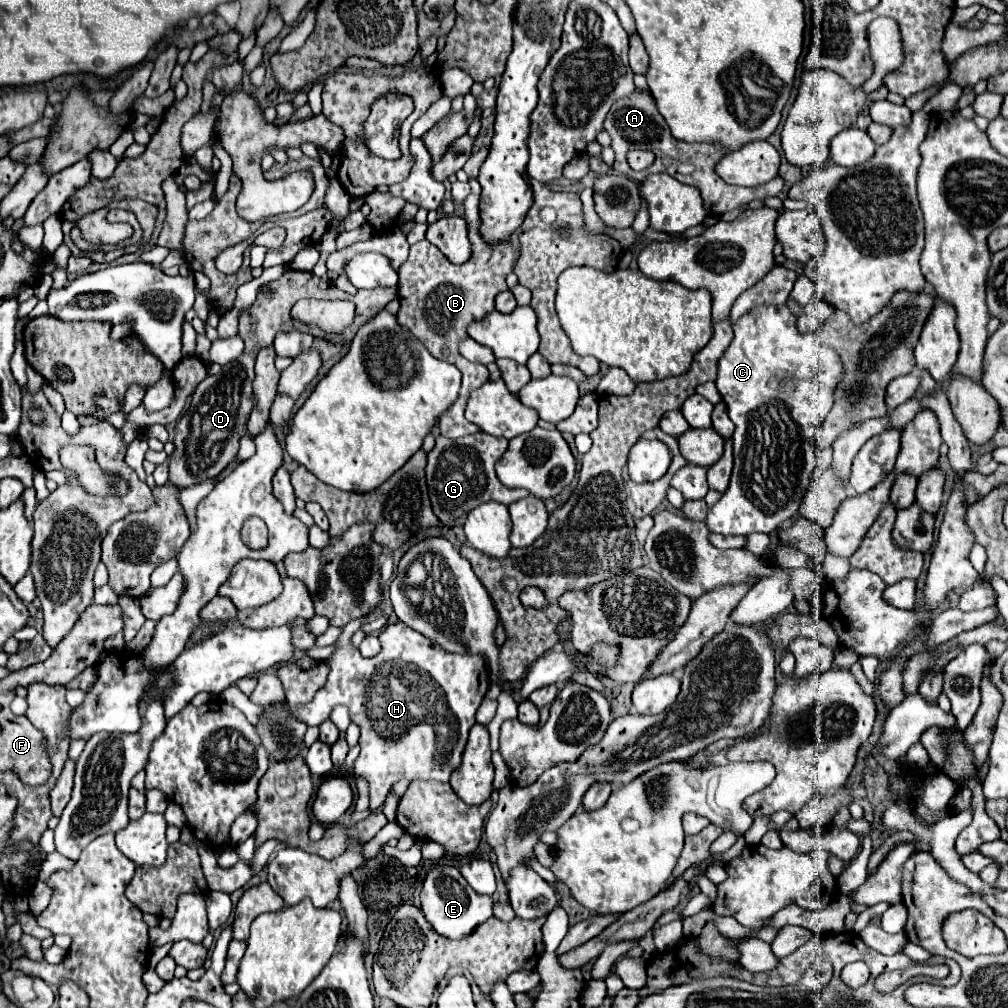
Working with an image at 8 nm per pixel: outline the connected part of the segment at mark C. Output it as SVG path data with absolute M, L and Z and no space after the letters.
M784 304L784 306L756 306L752 308L750 312L746 312L744 316L740 316L734 324L734 340L730 344L730 348L726 350L726 354L720 358L718 362L718 378L716 378L716 386L718 386L718 392L722 394L722 402L726 404L726 410L728 410L728 416L730 420L736 424L736 430L734 430L734 470L732 470L732 480L730 480L730 486L726 490L726 494L708 510L706 514L706 526L710 532L716 532L716 534L738 534L738 536L748 536L752 532L764 532L764 534L772 534L778 530L778 526L788 520L790 516L794 516L798 512L798 506L804 498L804 494L808 492L808 486L810 486L810 472L814 470L814 440L816 440L816 424L822 424L822 420L828 416L832 404L834 404L834 392L840 384L840 380L844 378L844 364L838 356L838 352L834 348L826 348L826 344L820 344L816 334L808 332L808 334L800 334L798 328L796 328L796 316L790 312L790 308Z

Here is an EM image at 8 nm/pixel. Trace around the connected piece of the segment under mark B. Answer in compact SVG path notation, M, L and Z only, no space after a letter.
M468 178L468 184L472 190L464 202L464 208L466 208L466 220L468 220L468 238L472 240L472 258L456 266L436 246L428 244L428 240L422 240L410 248L410 256L406 264L400 268L400 282L398 282L398 296L400 296L398 324L408 328L434 358L450 362L462 372L460 394L456 402L452 404L452 408L448 408L448 412L444 412L444 416L440 416L438 420L440 432L446 438L460 438L460 436L480 432L476 424L464 418L464 408L466 408L468 394L480 388L488 380L488 368L482 364L472 364L464 356L460 356L458 342L468 338L466 326L470 322L482 320L494 310L494 298L498 292L508 290L506 276L512 272L514 262L518 258L518 252L512 248L510 242L488 246L482 240L482 236L478 234L478 228L480 228L478 200L480 200L482 188L476 178Z

